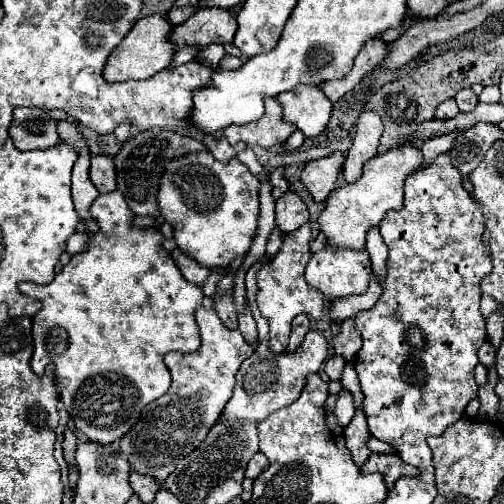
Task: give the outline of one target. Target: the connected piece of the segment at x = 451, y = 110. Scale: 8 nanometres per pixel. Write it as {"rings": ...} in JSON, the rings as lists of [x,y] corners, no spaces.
{"rings":[[[447,99],[447,101],[443,101],[443,103],[437,107],[435,119],[453,119],[453,117],[457,117],[459,113],[461,113],[461,111],[457,109],[455,99]]]}

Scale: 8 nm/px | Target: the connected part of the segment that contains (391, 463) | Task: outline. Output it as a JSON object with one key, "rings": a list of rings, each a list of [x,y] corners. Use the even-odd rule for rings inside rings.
{"rings":[[[371,453],[369,459],[361,465],[361,475],[369,473],[381,473],[385,487],[393,489],[393,483],[401,477],[415,477],[419,475],[419,469],[413,465],[407,465],[397,457],[397,453]]]}

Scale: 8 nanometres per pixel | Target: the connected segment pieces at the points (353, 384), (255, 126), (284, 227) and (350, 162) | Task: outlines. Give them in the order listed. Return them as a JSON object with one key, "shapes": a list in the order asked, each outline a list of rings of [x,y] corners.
{"shapes":[[[[347,363],[347,365],[345,365],[345,371],[343,371],[341,381],[343,381],[343,387],[347,387],[347,389],[351,391],[351,395],[355,397],[355,407],[361,407],[361,403],[363,403],[363,393],[361,393],[361,389],[359,389],[359,381],[357,381],[357,373],[355,373],[355,369],[353,369],[353,363]]],[[[277,97],[265,99],[265,113],[261,119],[247,125],[229,125],[223,129],[225,139],[235,145],[237,141],[245,141],[249,147],[273,147],[277,143],[285,143],[287,137],[295,131],[295,125],[283,119],[283,107]]],[[[287,191],[275,201],[275,215],[277,215],[277,227],[283,233],[291,233],[309,221],[307,207],[295,191]]],[[[363,113],[359,117],[353,147],[349,149],[347,161],[343,165],[343,179],[347,183],[355,183],[363,173],[365,161],[377,157],[381,133],[383,133],[383,125],[377,113]]]]}

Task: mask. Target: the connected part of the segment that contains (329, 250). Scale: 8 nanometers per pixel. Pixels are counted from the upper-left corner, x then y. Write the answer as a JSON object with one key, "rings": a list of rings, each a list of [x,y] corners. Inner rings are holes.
{"rings":[[[325,245],[323,251],[313,253],[309,259],[309,265],[305,269],[307,281],[315,289],[319,289],[325,295],[325,299],[329,299],[329,301],[365,293],[365,289],[369,285],[369,277],[371,277],[369,273],[371,273],[371,259],[369,259],[367,251],[341,249],[341,247],[329,247],[329,245]]]}

